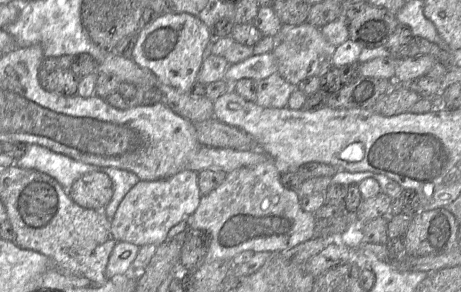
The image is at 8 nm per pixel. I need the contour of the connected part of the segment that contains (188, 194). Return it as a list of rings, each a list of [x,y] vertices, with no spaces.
[[[183,170],[155,181],[139,181],[121,201],[111,219],[111,233],[116,242],[137,246],[160,245],[166,241],[172,227],[191,217],[201,200],[198,172]]]

